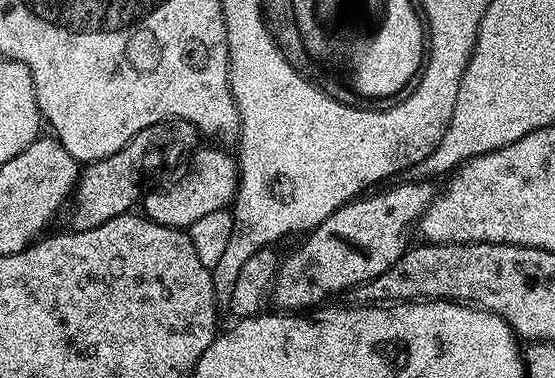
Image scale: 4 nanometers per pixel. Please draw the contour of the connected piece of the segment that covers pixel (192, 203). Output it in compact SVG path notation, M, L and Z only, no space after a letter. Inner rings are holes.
M198 147L188 154L185 166L178 173L165 177L149 194L144 194L144 216L160 225L169 225L173 229L188 230L195 219L203 219L203 215L211 215L211 211L229 209L237 195L239 180L239 161L221 147L204 149Z

